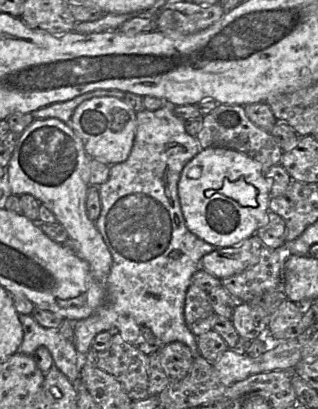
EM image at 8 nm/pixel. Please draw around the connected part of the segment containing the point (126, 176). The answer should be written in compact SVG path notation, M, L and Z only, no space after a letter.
M165 104L158 110L150 111L147 109L143 109L136 113L136 136L134 139L133 147L130 152L130 155L127 160L121 163L117 163L110 166L110 175L108 180L98 186L99 188L99 196L101 202L101 213L99 218L96 220L95 224L98 228L99 232L101 233L105 244L107 245L112 258L113 263L110 270L110 273L105 279L105 291L106 291L106 301L104 304L91 316L78 320L74 326L74 337L73 343L72 341L64 338L58 331L58 328L44 328L38 324L38 322L33 318L32 315L24 315L18 314L19 321L22 325L23 329L23 341L18 348L18 353L22 353L25 355L33 356L35 351L41 347L46 347L53 358L53 365L58 368L74 385L77 386L77 382L80 381L80 368L81 368L81 356L85 356L87 352L91 349L92 341L94 337L102 332L102 331L110 331L110 332L117 332L115 331L116 320L119 316L129 316L132 317L140 326L144 325L152 330L153 334L161 340L163 345L172 343L172 342L181 342L187 345L191 352L192 356L197 357L200 356L196 336L189 330L185 323L184 318L184 306L185 306L185 297L189 286L192 284L192 276L193 274L200 269L201 259L208 253L215 251L217 249L216 246L211 245L204 240L198 238L195 234L190 232L185 224L185 218L182 213L180 200L178 196L178 182L181 176L181 172L185 165L194 158L202 149L203 147L199 143L196 136L189 135L184 127L184 120L178 118L173 113L173 107L179 105L167 105Z

